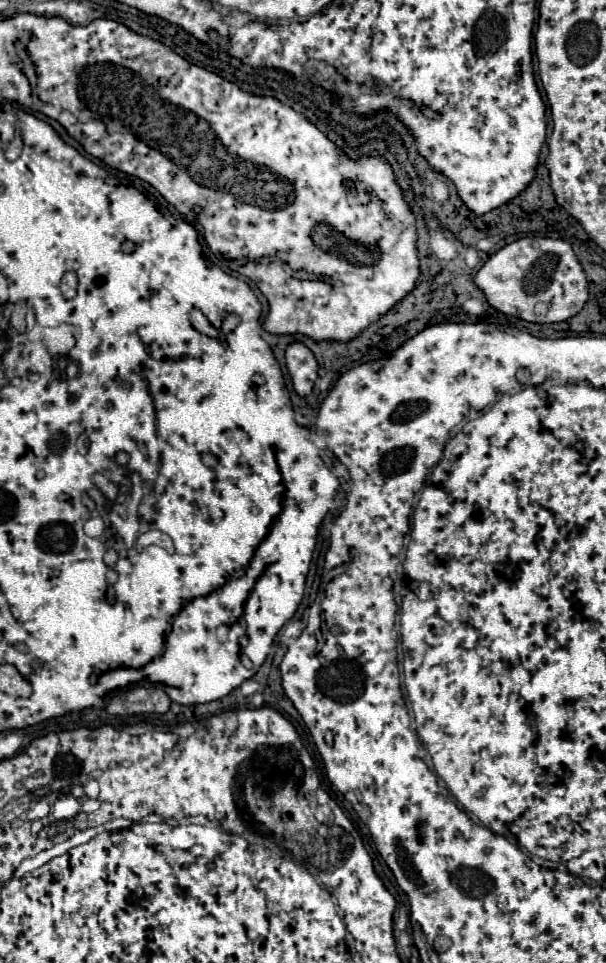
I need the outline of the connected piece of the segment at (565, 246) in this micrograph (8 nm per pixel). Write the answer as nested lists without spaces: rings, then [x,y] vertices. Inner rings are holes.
[[[524,237],[518,239],[500,251],[496,251],[474,275],[476,287],[486,295],[490,307],[504,315],[516,315],[524,321],[538,324],[560,323],[580,313],[588,299],[588,283],[580,261],[574,255],[570,243],[562,239],[544,239],[544,237]]]

